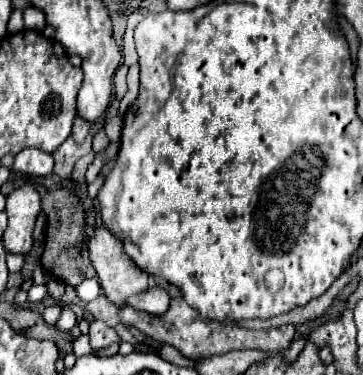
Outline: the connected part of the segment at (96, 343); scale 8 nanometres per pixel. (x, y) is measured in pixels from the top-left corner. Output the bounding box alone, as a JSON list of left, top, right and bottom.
[89,320,119,350]

